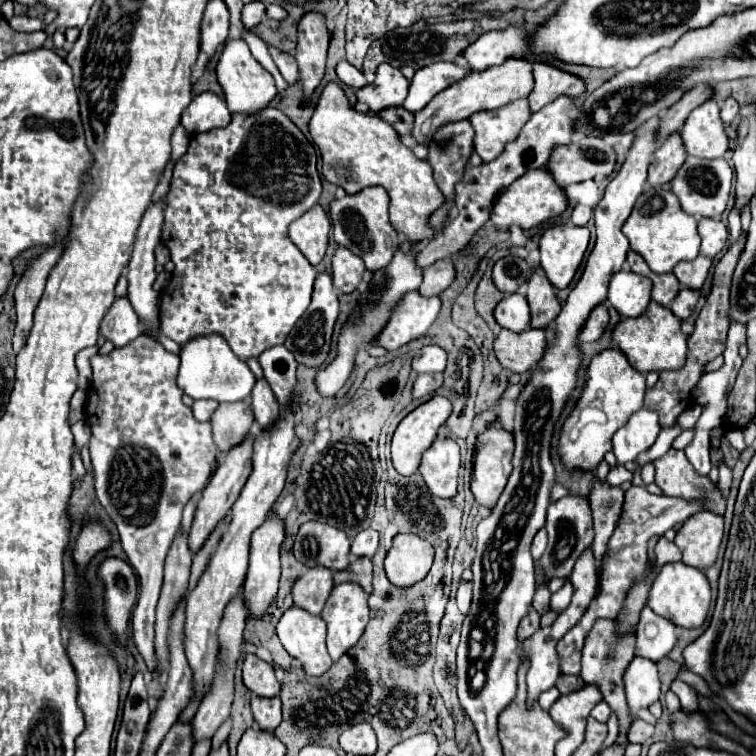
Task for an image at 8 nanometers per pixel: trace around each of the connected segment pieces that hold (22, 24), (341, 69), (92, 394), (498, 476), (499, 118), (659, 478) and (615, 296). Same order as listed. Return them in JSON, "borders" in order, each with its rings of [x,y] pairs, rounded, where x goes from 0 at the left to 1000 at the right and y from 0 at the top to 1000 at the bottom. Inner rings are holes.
{"borders":[[[[16,22],[13,36],[19,36],[19,41],[53,41],[58,38],[58,30],[42,22]]],[[[450,81],[444,89],[444,99],[452,110],[458,110],[466,118],[476,118],[484,112],[484,102],[479,99],[479,94],[474,94],[471,89],[466,89],[460,81]]],[[[185,443],[164,459],[153,459],[143,470],[124,470],[122,483],[122,512],[116,515],[114,560],[122,567],[119,602],[124,620],[124,647],[132,668],[140,673],[146,687],[153,692],[169,745],[183,761],[183,798],[175,808],[175,848],[196,880],[196,888],[209,885],[204,858],[204,811],[214,779],[214,750],[225,718],[241,689],[241,671],[262,652],[278,631],[288,594],[280,583],[278,560],[265,560],[254,552],[254,541],[241,533],[243,517],[233,512],[233,496],[238,475],[220,464],[198,443]]],[[[661,557],[659,560],[648,560],[648,565],[632,575],[630,581],[630,604],[627,604],[627,623],[624,623],[624,655],[627,660],[640,668],[640,671],[653,671],[659,657],[664,655],[675,623],[677,623],[677,599],[680,599],[680,581],[672,570],[664,567]]],[[[685,131],[683,136],[672,136],[653,147],[627,149],[619,157],[630,173],[627,200],[638,208],[638,213],[653,213],[667,200],[669,189],[683,184],[688,168],[693,168],[701,152],[696,131]]],[[[886,594],[881,602],[865,610],[868,615],[868,642],[886,657],[902,657],[907,663],[929,660],[931,676],[958,681],[960,663],[952,649],[942,642],[942,636],[931,628],[923,628],[905,597]]],[[[817,358],[807,372],[804,398],[820,417],[844,419],[860,401],[860,385],[860,369],[836,358]]]]}

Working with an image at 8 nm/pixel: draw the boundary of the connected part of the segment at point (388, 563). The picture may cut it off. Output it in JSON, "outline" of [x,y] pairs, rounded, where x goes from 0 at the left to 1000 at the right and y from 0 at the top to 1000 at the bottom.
{"outline":[[[529,705],[521,710],[516,729],[511,731],[508,750],[516,771],[526,776],[542,776],[563,763],[574,742],[574,724],[545,705]]]}

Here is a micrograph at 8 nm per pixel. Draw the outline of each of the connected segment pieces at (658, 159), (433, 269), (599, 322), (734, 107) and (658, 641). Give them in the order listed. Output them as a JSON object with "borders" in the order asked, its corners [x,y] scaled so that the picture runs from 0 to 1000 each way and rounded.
{"borders":[[[[889,176],[865,202],[865,213],[857,224],[857,242],[862,247],[886,242],[905,213],[907,213],[907,200],[902,194],[902,181],[897,176]]],[[[577,345],[574,351],[558,358],[558,377],[553,380],[553,388],[561,393],[582,390],[590,380],[598,377],[598,372],[601,372],[601,351],[593,345]]],[[[799,398],[799,401],[791,401],[780,411],[780,422],[775,422],[775,427],[770,430],[770,438],[767,438],[765,448],[767,451],[788,451],[799,440],[802,430],[804,430],[804,403]]],[[[963,128],[963,131],[958,134],[958,139],[955,139],[955,147],[952,147],[955,160],[958,160],[958,163],[968,163],[968,160],[976,155],[976,147],[979,147],[976,134],[968,131],[968,128]]],[[[857,800],[849,808],[849,824],[844,824],[841,840],[841,869],[854,869],[860,874],[870,874],[881,869],[894,853],[894,827],[870,816]]]]}

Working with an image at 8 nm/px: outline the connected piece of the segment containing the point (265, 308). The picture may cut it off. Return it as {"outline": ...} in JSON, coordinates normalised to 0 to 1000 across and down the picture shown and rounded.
{"outline":[[[354,142],[352,147],[344,147],[341,152],[331,152],[320,157],[317,152],[307,152],[307,160],[296,171],[280,171],[272,176],[262,176],[251,184],[249,200],[233,213],[230,231],[228,231],[228,245],[225,255],[220,261],[217,271],[217,298],[214,298],[214,324],[222,327],[225,340],[233,351],[225,366],[225,377],[220,377],[212,385],[212,435],[220,446],[233,451],[235,456],[243,456],[254,446],[265,446],[272,440],[291,440],[307,464],[320,475],[341,472],[347,464],[373,456],[378,443],[386,438],[389,427],[402,417],[402,411],[410,403],[410,390],[413,390],[413,377],[418,369],[418,356],[407,348],[407,343],[397,335],[397,329],[384,319],[381,313],[381,298],[392,292],[397,284],[402,284],[407,276],[421,269],[426,245],[423,245],[423,231],[418,226],[418,200],[413,189],[402,181],[402,176],[368,144]]]}

